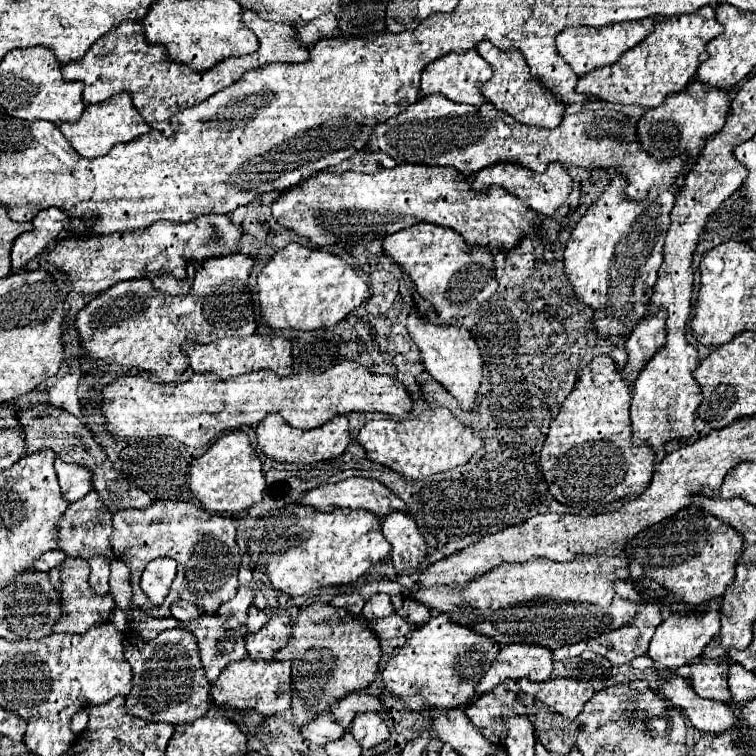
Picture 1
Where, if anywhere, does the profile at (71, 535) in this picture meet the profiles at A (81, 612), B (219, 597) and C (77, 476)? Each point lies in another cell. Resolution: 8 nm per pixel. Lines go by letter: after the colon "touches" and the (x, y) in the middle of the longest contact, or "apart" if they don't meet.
A: touches (76, 556)
B: touches (110, 536)
C: touches (81, 497)

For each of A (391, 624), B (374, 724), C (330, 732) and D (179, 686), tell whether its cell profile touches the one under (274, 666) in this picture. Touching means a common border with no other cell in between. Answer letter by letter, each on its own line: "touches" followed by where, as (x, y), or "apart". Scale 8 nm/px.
A: apart
B: apart
C: apart
D: touches (209, 693)

